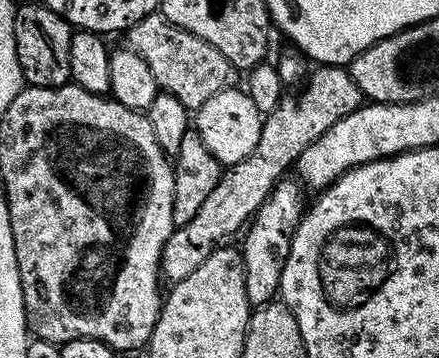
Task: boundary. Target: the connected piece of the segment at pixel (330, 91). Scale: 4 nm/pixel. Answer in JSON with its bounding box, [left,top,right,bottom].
[160,65,364,285]

